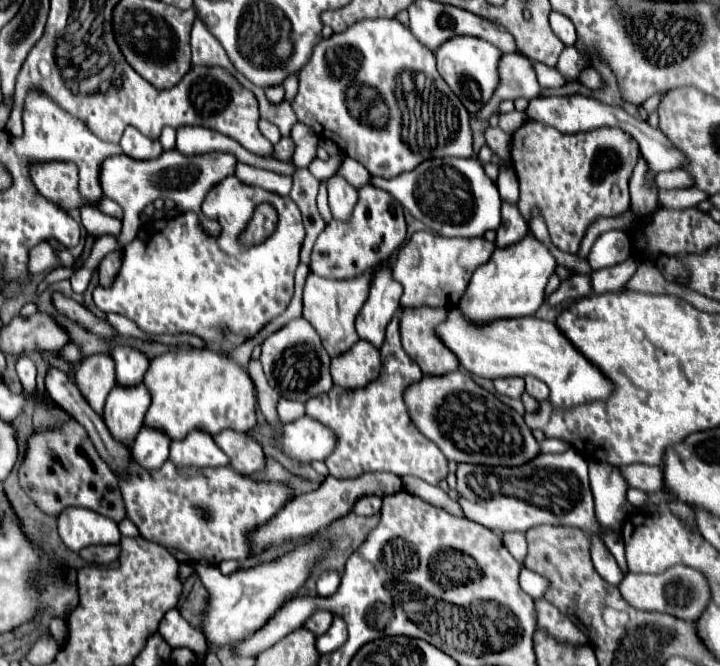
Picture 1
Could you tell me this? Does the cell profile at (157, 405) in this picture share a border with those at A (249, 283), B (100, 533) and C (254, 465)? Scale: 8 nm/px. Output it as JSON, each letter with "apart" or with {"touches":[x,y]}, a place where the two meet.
{"A":{"touches":[216,352]},"B":"apart","C":{"touches":[230,429]}}

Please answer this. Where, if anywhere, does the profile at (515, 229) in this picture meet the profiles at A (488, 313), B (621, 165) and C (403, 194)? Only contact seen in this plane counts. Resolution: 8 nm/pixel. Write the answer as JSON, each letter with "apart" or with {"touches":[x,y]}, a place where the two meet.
{"A":{"touches":[513,243]},"B":{"touches":[520,213]},"C":{"touches":[501,217]}}

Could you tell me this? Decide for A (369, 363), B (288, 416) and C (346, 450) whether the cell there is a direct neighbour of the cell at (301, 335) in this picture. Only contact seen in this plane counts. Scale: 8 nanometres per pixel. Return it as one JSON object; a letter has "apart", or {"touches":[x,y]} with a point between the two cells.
{"A":{"touches":[330,371]},"B":{"touches":[293,400]},"C":{"touches":[320,394]}}

